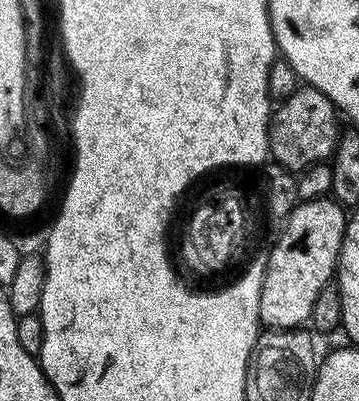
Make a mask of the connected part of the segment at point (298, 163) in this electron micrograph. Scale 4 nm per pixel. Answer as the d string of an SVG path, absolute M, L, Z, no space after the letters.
M300 86L281 105L274 107L269 122L269 155L281 167L301 174L314 164L328 161L333 156L339 137L339 113L319 90Z

